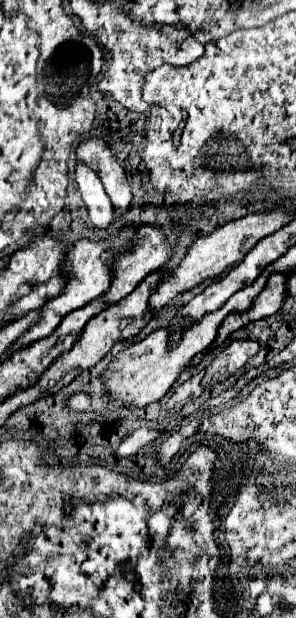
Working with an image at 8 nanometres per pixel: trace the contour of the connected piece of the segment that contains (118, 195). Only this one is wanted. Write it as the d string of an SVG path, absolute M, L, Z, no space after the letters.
M101 138L89 140L77 148L77 158L101 178L105 192L109 194L119 214L125 214L127 210L131 210L131 200L133 200L131 186L125 178L123 168L117 164L115 156L111 154L109 144L105 144Z

